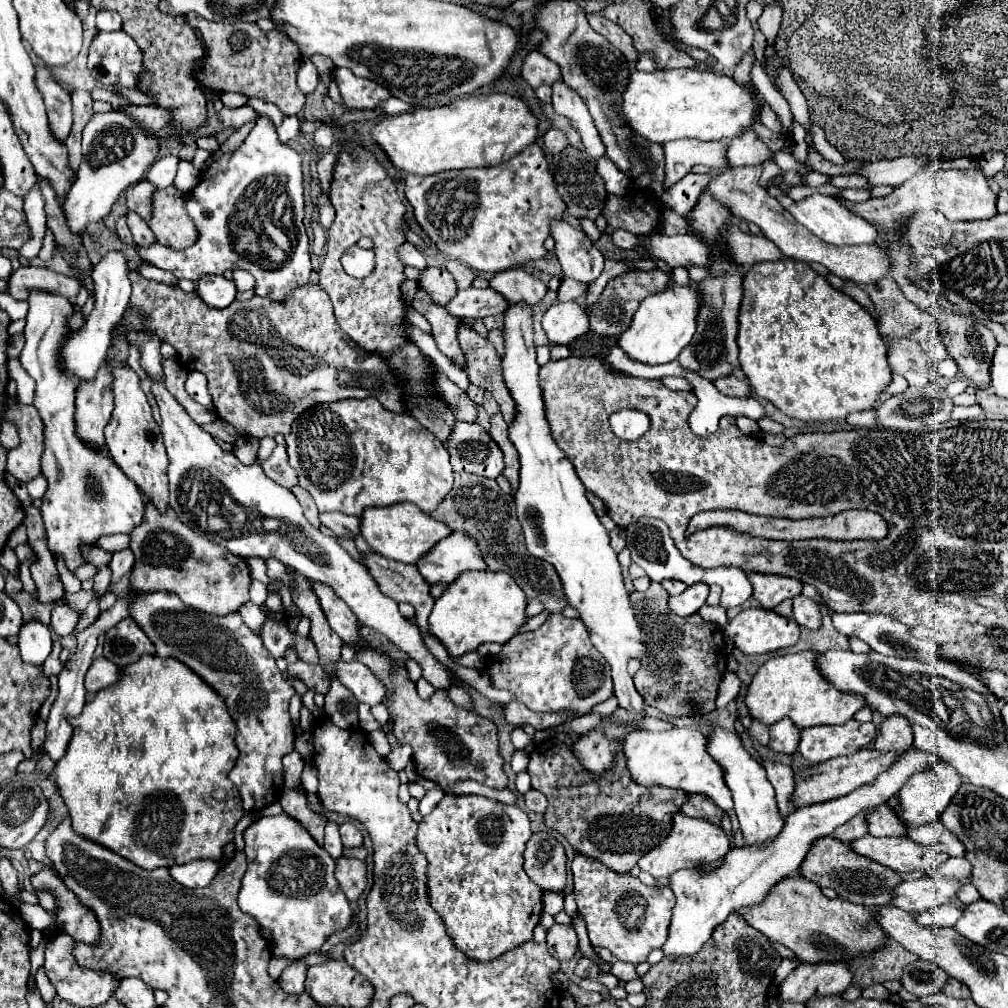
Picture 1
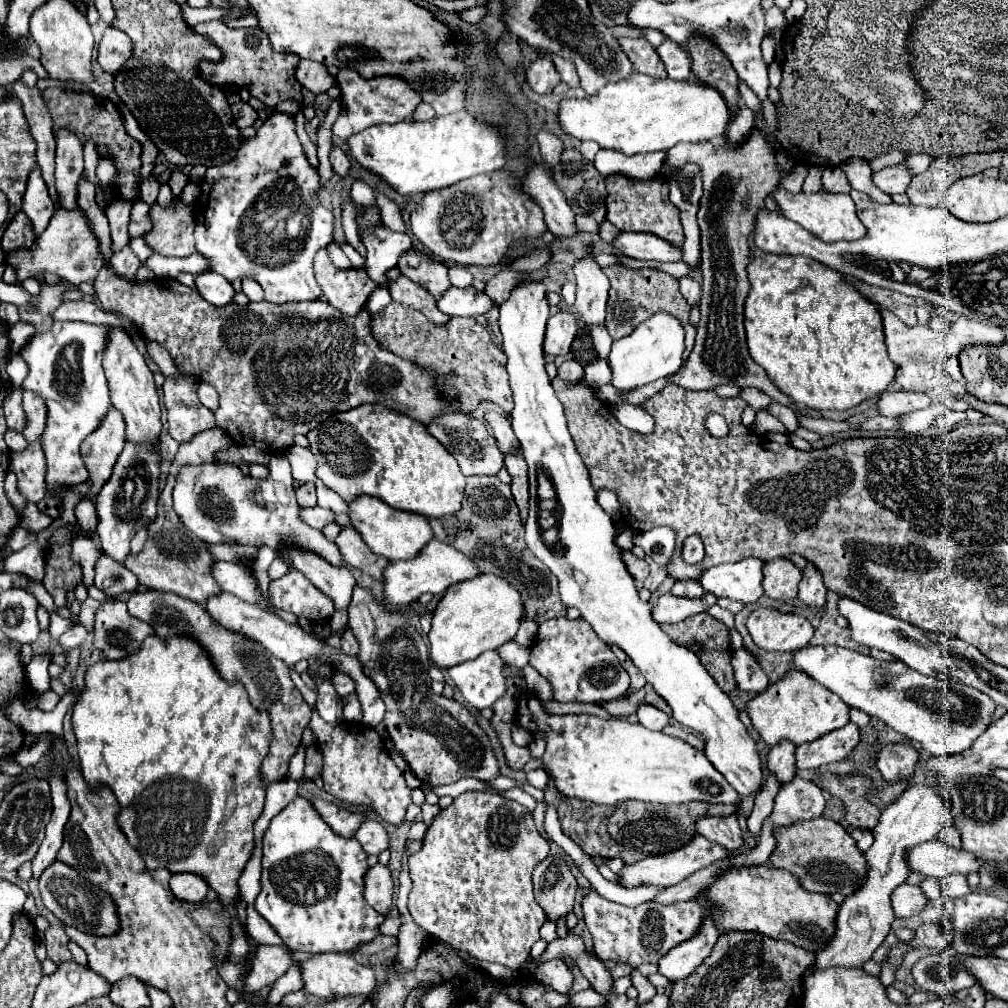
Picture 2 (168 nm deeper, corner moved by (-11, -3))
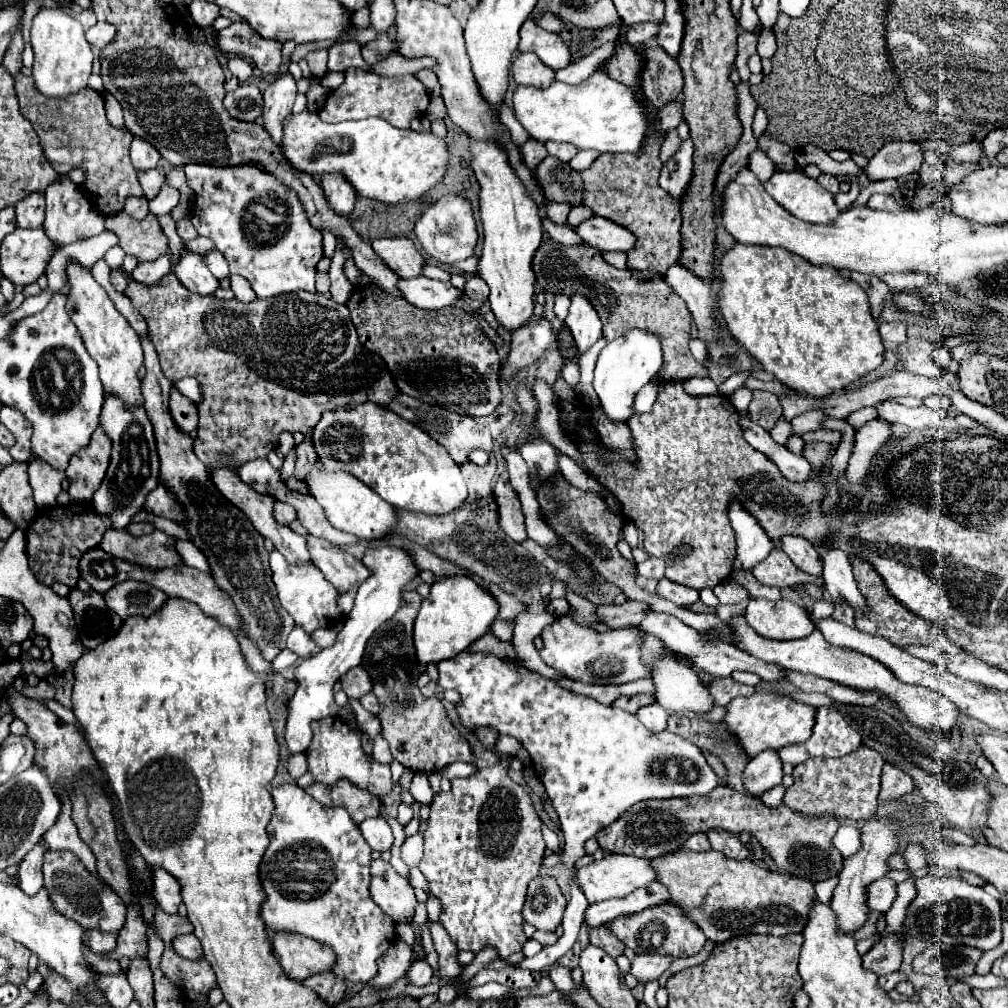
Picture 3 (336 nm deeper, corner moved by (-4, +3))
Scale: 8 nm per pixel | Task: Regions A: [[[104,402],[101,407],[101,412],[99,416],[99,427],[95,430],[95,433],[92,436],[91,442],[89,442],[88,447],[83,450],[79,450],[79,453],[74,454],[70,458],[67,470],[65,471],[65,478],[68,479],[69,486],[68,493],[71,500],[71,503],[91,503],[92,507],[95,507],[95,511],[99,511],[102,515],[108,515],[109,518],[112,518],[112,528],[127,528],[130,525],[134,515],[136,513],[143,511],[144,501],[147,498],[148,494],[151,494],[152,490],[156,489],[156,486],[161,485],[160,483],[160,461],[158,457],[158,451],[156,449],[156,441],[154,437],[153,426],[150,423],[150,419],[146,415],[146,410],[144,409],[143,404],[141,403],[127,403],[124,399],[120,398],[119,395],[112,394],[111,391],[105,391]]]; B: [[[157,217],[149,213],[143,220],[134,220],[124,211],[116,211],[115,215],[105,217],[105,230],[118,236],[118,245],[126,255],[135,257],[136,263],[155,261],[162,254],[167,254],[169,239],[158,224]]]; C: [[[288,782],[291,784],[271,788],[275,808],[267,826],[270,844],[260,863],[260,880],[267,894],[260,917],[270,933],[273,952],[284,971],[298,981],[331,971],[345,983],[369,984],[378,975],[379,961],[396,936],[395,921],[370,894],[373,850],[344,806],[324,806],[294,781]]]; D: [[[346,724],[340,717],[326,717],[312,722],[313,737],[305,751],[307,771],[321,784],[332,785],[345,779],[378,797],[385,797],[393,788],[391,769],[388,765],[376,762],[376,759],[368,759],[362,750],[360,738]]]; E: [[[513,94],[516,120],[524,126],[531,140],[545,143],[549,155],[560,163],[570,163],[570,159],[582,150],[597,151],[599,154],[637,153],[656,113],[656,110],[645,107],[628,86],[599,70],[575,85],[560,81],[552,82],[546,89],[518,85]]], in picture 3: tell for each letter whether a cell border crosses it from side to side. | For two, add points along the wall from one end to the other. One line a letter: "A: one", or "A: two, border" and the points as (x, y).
A: two, border (100, 426), (104, 435), (111, 443), (110, 456), (105, 476), (93, 494), (91, 502)
B: one
C: two, border (270, 934), (274, 930), (295, 930), (325, 943), (335, 958), (331, 971)
D: one
E: two, border (545, 143), (548, 141), (569, 142), (579, 150)

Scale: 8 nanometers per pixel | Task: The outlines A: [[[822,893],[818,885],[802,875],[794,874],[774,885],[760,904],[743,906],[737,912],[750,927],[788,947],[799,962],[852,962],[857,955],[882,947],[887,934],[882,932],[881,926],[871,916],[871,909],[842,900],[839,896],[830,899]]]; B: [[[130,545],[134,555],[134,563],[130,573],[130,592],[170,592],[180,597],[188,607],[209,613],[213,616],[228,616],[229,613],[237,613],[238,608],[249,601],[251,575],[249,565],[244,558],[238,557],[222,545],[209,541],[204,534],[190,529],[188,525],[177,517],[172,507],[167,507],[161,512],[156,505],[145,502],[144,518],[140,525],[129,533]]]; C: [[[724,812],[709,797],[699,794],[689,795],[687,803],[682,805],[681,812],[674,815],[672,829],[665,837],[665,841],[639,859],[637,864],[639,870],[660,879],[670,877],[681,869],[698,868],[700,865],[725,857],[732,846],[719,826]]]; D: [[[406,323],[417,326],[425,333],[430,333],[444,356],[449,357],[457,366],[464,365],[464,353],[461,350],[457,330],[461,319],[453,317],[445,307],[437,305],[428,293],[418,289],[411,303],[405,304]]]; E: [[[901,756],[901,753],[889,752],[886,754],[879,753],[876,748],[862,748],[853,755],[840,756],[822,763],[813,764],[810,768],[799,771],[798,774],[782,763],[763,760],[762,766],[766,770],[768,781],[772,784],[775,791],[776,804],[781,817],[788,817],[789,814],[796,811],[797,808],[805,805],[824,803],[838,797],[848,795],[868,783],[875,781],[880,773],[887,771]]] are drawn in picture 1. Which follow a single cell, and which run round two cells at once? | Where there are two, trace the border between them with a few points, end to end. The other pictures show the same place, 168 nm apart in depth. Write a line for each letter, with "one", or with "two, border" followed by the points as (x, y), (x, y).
A: one
B: one
C: two, border (681, 812), (688, 816), (708, 820), (718, 826)
D: two, border (411, 303), (431, 326), (431, 333)
E: two, border (794, 773), (792, 798), (796, 808)

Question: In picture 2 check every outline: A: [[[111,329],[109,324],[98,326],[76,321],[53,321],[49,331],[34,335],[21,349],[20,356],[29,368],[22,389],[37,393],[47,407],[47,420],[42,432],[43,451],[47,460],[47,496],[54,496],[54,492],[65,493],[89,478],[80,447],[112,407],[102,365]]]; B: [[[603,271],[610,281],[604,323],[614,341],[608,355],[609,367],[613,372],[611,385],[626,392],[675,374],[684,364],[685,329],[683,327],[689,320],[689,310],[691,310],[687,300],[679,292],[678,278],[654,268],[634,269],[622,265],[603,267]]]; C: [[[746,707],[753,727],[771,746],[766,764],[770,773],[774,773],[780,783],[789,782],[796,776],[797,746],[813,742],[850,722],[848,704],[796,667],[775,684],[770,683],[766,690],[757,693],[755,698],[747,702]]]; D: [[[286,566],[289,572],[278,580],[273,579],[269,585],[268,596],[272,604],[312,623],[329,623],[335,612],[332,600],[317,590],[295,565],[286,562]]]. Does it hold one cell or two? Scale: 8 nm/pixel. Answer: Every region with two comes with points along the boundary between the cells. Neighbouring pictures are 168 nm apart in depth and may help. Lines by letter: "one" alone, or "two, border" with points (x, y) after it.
A: one
B: two, border (684, 324), (668, 311), (657, 311), (639, 323), (626, 336), (614, 341)
C: two, border (796, 746), (790, 740), (781, 739), (771, 747)
D: one

